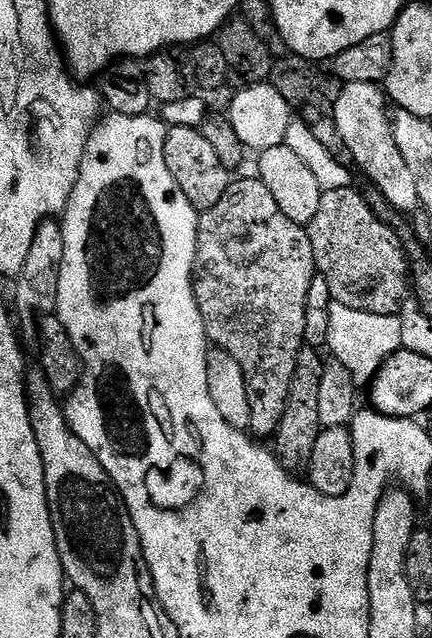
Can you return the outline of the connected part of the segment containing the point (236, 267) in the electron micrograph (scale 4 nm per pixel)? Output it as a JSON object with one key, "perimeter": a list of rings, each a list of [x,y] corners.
{"perimeter":[[[236,179],[213,210],[201,213],[195,255],[197,306],[201,310],[208,341],[214,347],[233,354],[233,358],[241,362],[241,370],[245,370],[251,415],[249,432],[252,437],[274,437],[281,426],[281,418],[285,418],[297,354],[305,347],[305,298],[316,274],[313,246],[306,227],[281,214],[281,206],[277,206],[269,186],[265,186],[263,180]]]}

